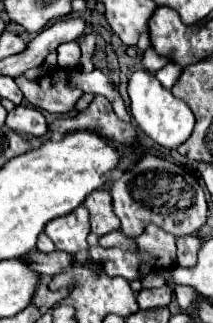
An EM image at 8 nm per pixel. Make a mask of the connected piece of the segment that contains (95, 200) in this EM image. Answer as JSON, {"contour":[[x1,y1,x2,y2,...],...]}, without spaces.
{"contour":[[98,189,86,197,84,207,90,211,90,223,92,223,92,233,98,237,112,233,120,227,120,219,112,211,112,197,108,191]]}

